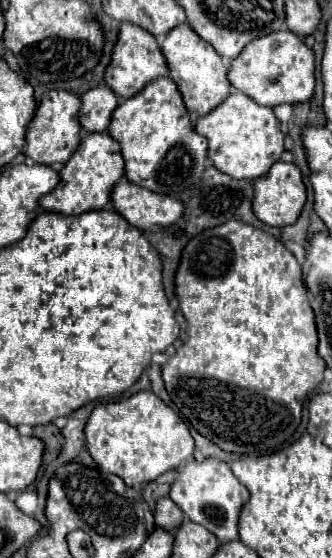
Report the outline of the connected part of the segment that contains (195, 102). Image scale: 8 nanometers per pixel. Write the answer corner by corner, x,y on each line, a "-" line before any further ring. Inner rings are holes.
188,23
174,27
160,43
160,51
164,53
168,65
168,77
176,83
190,117
206,115
216,105
220,105
220,101
224,101
224,95
230,91
228,77
226,77
228,61
216,55
216,51
206,41
200,41
200,37
196,37
196,33
188,29

